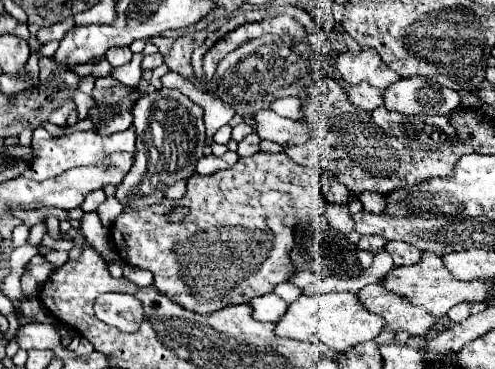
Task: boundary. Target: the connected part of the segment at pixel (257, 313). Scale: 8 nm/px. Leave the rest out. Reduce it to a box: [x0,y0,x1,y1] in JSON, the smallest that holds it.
[248,293,288,323]

